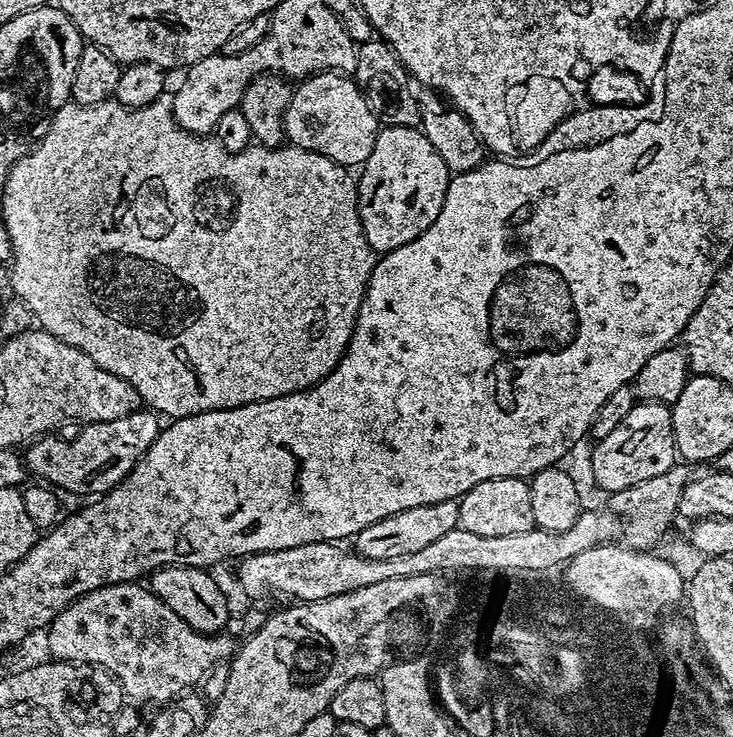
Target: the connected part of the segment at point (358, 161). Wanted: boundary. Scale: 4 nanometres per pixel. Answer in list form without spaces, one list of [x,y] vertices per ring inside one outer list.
[[[320,72],[301,79],[284,115],[284,133],[289,145],[322,154],[349,170],[364,165],[366,158],[370,158],[381,127],[355,79],[339,72]]]

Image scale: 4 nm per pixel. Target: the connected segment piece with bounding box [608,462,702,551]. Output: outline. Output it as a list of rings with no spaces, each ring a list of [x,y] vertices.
[[[678,462],[663,474],[638,482],[626,490],[609,495],[611,510],[622,520],[621,543],[628,548],[651,551],[669,530],[674,518],[679,515],[679,507],[686,486],[701,476],[701,469],[695,463]]]

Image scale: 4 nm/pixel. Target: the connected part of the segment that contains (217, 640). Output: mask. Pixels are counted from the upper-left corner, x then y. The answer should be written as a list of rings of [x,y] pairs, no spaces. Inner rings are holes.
[[[140,582],[108,584],[62,609],[46,629],[48,652],[53,661],[65,664],[94,664],[105,668],[120,683],[120,689],[133,705],[164,706],[177,699],[191,684],[196,684],[215,664],[231,661],[234,644],[227,634],[199,633],[183,621],[174,609]]]

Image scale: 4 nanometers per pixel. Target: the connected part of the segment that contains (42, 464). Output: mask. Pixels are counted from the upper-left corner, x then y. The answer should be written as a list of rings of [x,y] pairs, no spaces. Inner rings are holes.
[[[141,410],[131,412],[126,418],[114,418],[110,422],[83,425],[79,429],[81,432],[73,440],[63,440],[60,434],[41,436],[27,445],[26,468],[31,475],[32,472],[36,475],[33,477],[39,478],[45,485],[51,486],[61,493],[73,492],[76,496],[99,498],[105,492],[109,492],[111,488],[118,487],[128,477],[130,470],[134,470],[134,466],[158,438],[161,427],[162,420],[157,413],[151,410]]]

